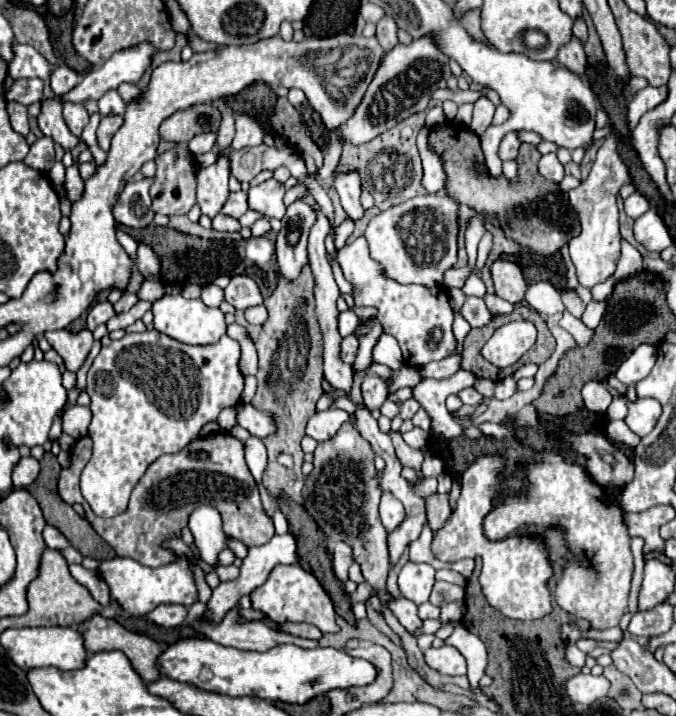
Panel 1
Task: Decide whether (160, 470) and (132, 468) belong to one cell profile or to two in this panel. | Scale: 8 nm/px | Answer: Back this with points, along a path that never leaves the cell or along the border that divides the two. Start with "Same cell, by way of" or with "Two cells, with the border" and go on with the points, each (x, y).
Two cells, with the border (109, 518), (123, 514), (126, 511), (131, 493), (134, 491), (136, 484), (138, 484), (146, 470), (160, 456), (175, 454), (200, 437)

